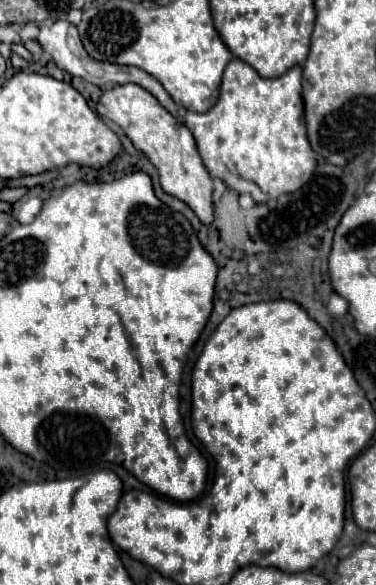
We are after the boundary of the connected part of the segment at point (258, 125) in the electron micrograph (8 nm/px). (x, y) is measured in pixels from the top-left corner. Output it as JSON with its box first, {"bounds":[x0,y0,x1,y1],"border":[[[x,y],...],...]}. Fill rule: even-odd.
{"bounds":[182,58,316,203],"border":[[[238,58],[230,60],[222,76],[218,102],[202,114],[182,110],[182,120],[190,128],[210,176],[220,178],[228,188],[241,195],[251,193],[257,203],[267,203],[280,194],[300,190],[316,168],[316,154],[306,138],[300,90],[300,66],[294,66],[286,74],[268,80],[260,78],[250,64]]]}

